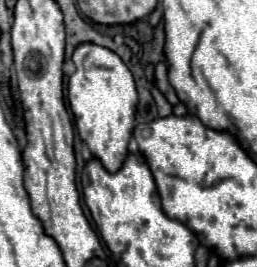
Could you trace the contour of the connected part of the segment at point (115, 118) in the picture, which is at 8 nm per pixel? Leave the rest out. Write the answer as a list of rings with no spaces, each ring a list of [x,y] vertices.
[[[89,42],[77,46],[73,62],[77,70],[69,78],[67,98],[69,98],[69,108],[75,116],[77,132],[91,150],[93,158],[97,158],[107,172],[117,172],[129,154],[127,144],[135,128],[137,90],[133,76],[125,66],[125,62],[115,52]]]

